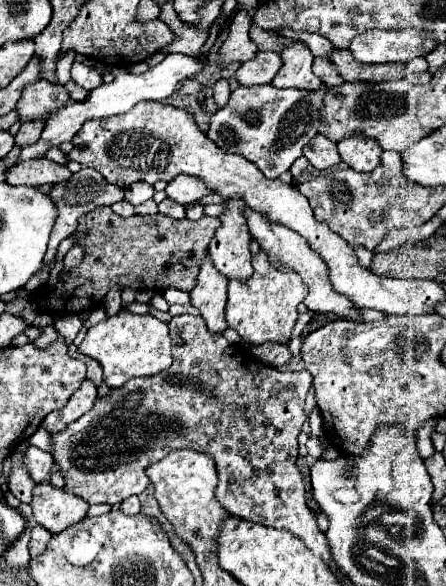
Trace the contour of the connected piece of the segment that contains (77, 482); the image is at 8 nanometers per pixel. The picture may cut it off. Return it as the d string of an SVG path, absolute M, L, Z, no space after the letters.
M173 317L169 321L169 335L173 337L173 365L169 369L153 377L129 379L121 389L113 389L107 397L97 397L93 409L65 431L51 435L55 445L51 455L65 477L63 489L87 503L115 505L149 487L151 481L145 475L149 465L163 459L169 451L195 449L207 453L215 461L219 475L215 497L223 509L253 523L287 529L303 539L327 565L335 565L325 533L319 531L317 519L305 503L305 485L297 469L297 435L307 421L303 403L313 381L311 373L283 373L263 363L259 367L251 355L243 355L241 347L227 343L221 333L211 333L201 317Z

